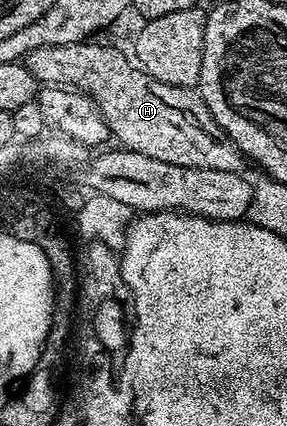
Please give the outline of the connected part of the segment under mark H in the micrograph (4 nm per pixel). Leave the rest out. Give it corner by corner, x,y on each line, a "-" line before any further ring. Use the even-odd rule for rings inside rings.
85,40
74,44
50,44
34,48
26,59
30,73
37,83
69,87
88,95
96,102
101,116
109,128
111,137
123,149
142,152
142,156
154,156
154,160
163,160
165,164
178,164
182,168
206,168
218,172
241,173
246,166
244,153
226,136
226,132
214,120
210,108
200,99
195,89
186,86
171,86
162,80
154,80
131,57
112,46
99,46
96,40

